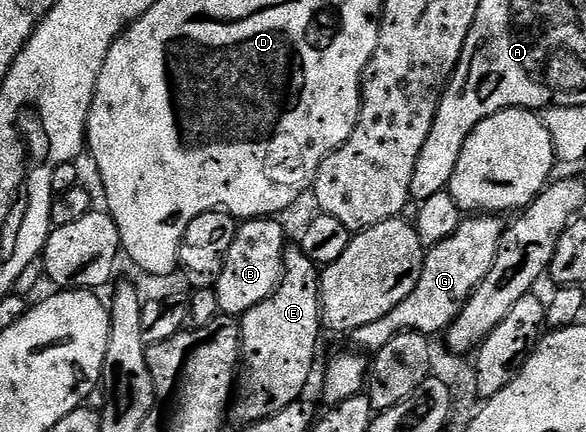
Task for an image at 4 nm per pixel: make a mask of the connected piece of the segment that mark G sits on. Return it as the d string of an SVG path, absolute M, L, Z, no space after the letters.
M492 213L473 214L471 217L465 218L458 225L458 229L454 229L454 233L450 237L446 237L446 241L427 248L422 265L422 277L418 277L418 285L410 293L410 297L406 297L406 301L398 301L398 305L394 309L390 309L390 313L386 313L386 317L378 317L378 321L370 321L370 325L362 325L357 331L351 332L350 339L356 346L353 348L364 353L377 353L400 332L416 332L427 337L434 337L439 331L440 334L447 332L448 326L456 320L458 313L468 302L472 290L484 280L486 273L490 273L490 269L494 265L496 254L500 248L500 238L503 237L506 226L505 220L500 219L503 218Z

